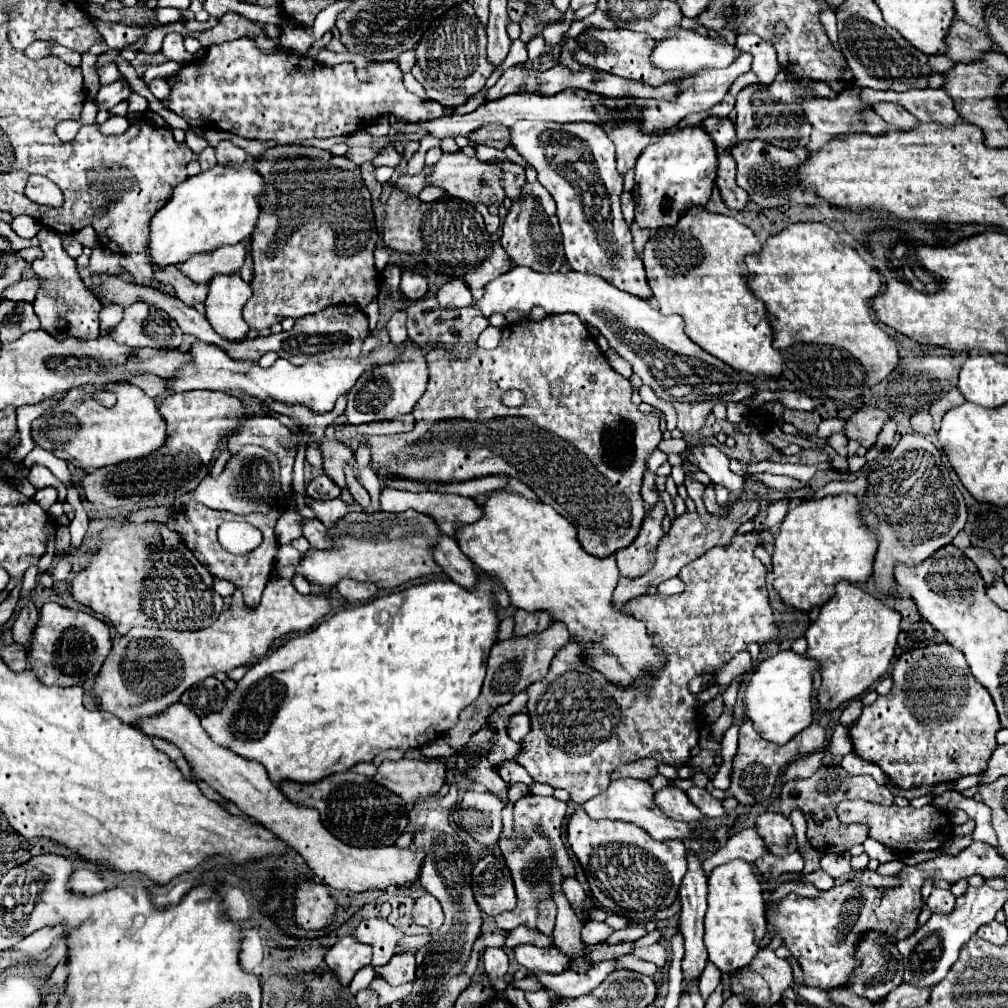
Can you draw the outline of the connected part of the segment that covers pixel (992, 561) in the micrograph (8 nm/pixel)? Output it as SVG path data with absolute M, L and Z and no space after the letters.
M970 548L970 550L964 550L964 554L976 564L976 568L978 568L978 572L986 584L992 584L996 580L996 576L1002 576L1002 572L1004 572L1002 564L988 550Z

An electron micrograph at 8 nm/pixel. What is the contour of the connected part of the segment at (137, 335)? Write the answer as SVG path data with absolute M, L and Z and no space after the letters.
M136 302L124 310L124 320L110 330L110 336L132 348L178 348L184 334L166 312Z

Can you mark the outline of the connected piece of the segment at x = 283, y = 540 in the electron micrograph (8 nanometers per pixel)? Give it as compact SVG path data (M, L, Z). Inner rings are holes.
M284 512L276 524L276 536L280 544L290 544L294 538L302 536L302 526L304 526L304 518L296 512Z

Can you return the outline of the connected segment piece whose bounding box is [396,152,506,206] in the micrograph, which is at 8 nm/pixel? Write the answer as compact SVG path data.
M454 152L454 154L442 154L440 162L436 164L436 170L432 176L426 174L418 174L418 176L400 176L396 182L396 188L408 192L408 194L420 194L420 190L426 184L434 184L442 190L446 190L452 198L460 198L466 200L468 204L484 204L484 206L502 206L506 192L502 188L502 168L498 168L498 164L494 160L490 162L482 162L474 156L466 156L464 152Z

